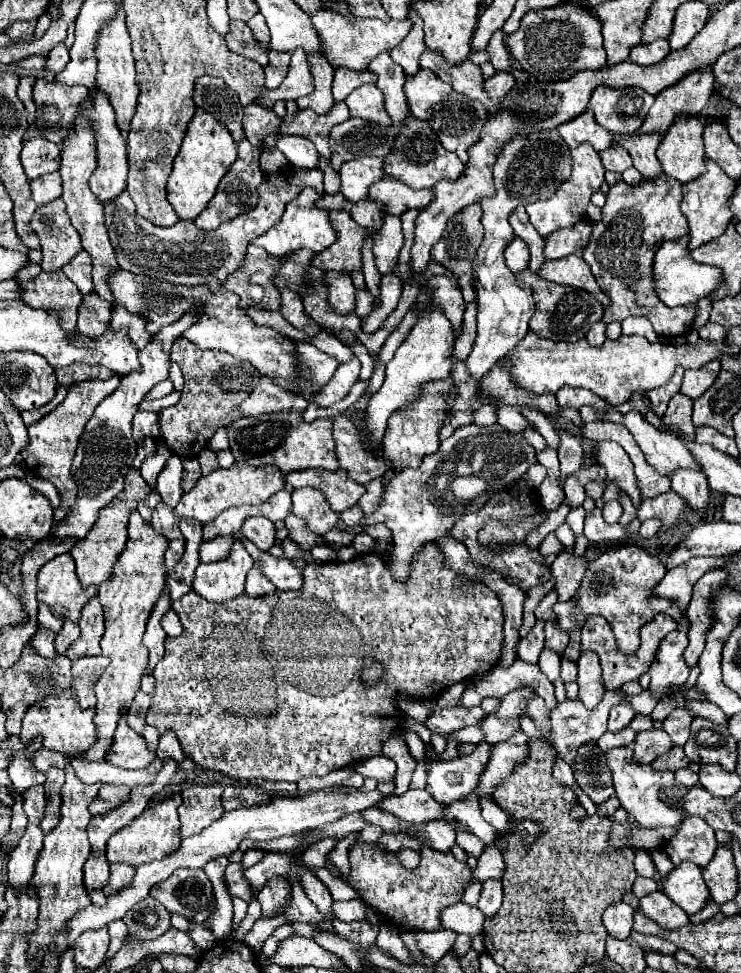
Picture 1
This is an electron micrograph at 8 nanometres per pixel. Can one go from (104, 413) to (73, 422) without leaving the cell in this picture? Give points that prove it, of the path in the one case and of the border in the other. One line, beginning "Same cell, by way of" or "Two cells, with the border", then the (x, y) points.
Two cells, with the border (75, 502), (78, 486), (71, 470), (81, 434), (85, 431), (85, 426), (91, 419), (95, 408), (117, 389), (122, 375)

